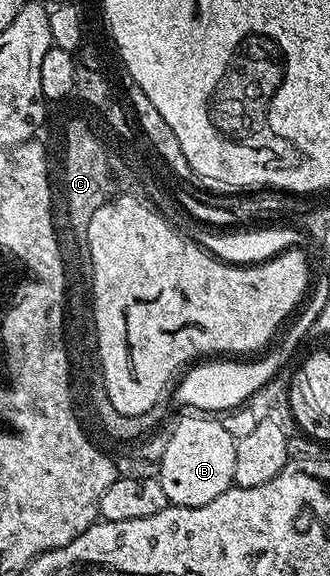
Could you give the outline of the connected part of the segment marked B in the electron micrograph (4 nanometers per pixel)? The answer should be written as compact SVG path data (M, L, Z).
M216 416L184 418L172 430L164 451L158 454L160 483L169 503L174 506L210 504L214 496L222 496L233 485L236 439L222 428Z

